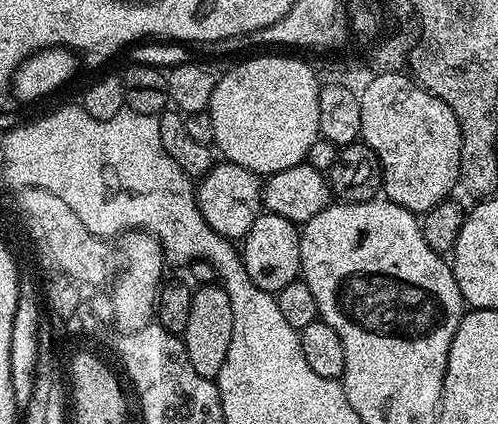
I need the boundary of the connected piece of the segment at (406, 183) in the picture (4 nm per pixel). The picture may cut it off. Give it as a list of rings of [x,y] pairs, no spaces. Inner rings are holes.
[[[375,73],[370,83],[360,90],[362,103],[360,104],[361,141],[376,152],[382,165],[381,193],[385,201],[400,204],[400,208],[410,210],[416,216],[427,214],[436,204],[447,201],[450,194],[460,182],[462,169],[460,168],[460,124],[448,108],[436,96],[432,96],[425,88],[406,76],[405,73]]]

